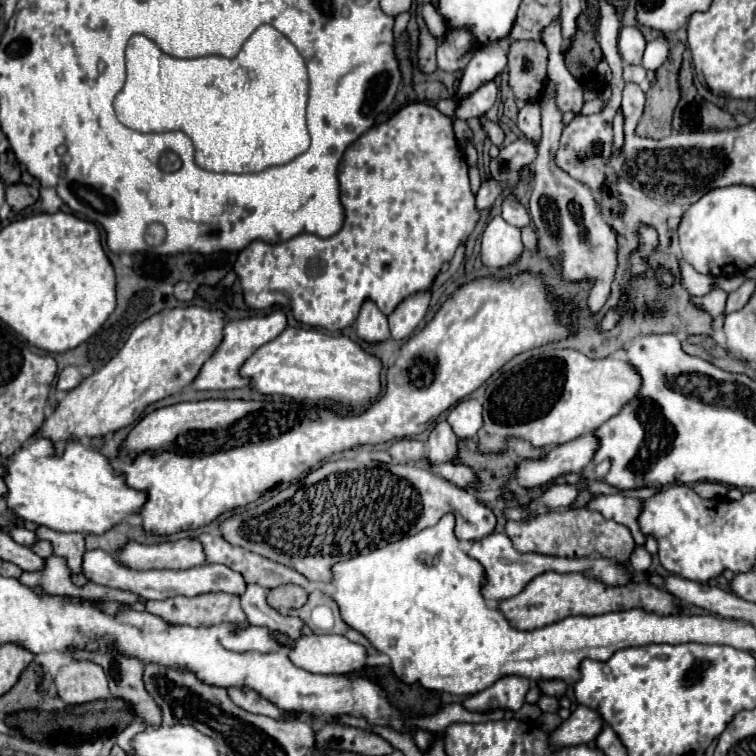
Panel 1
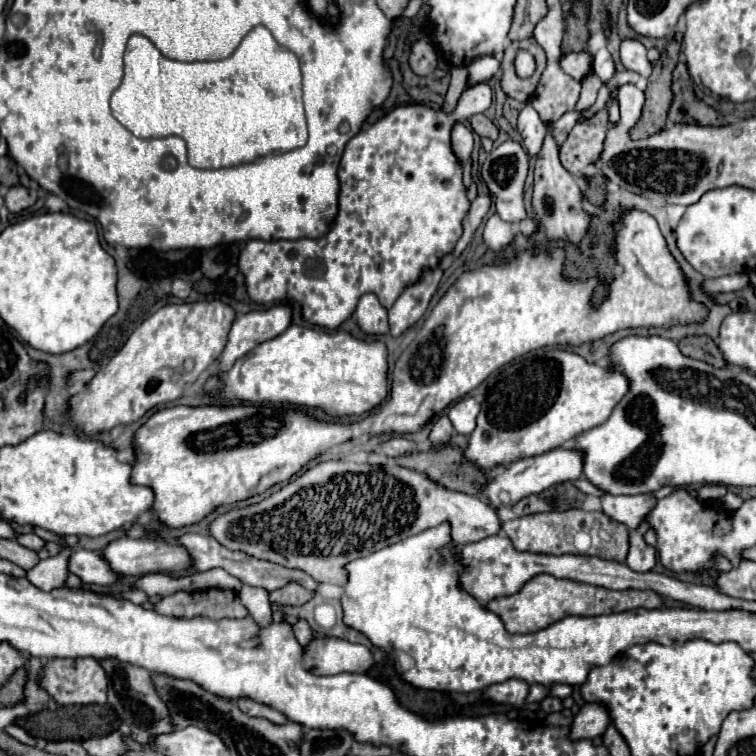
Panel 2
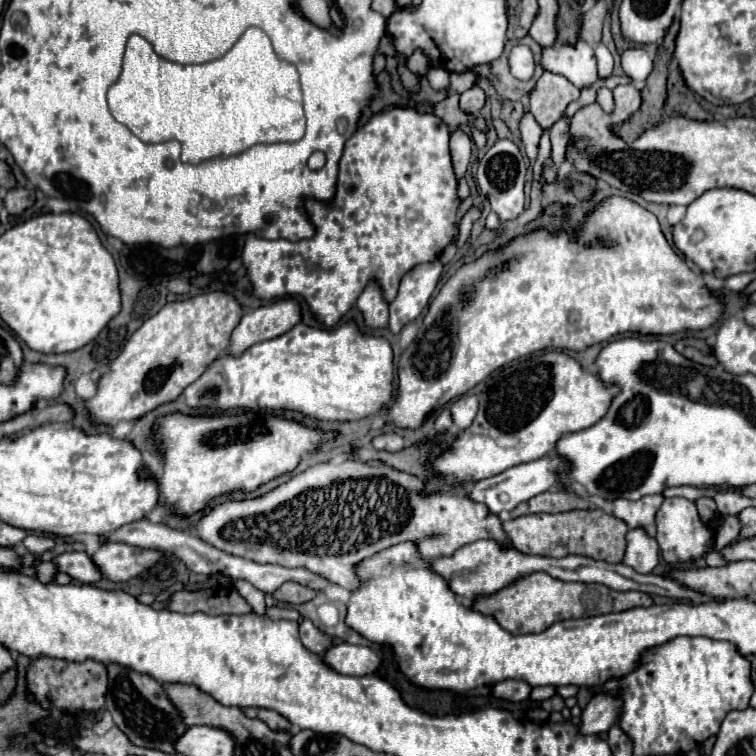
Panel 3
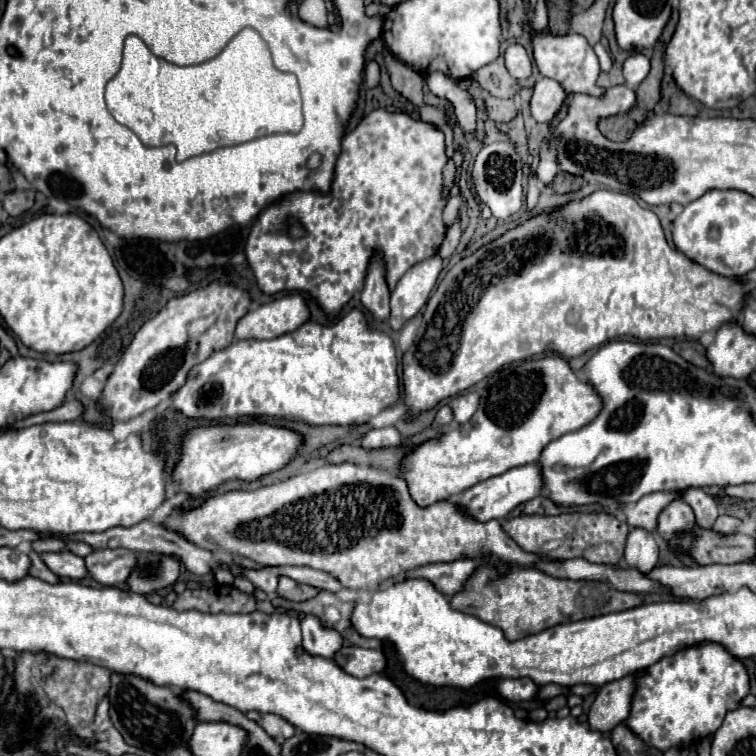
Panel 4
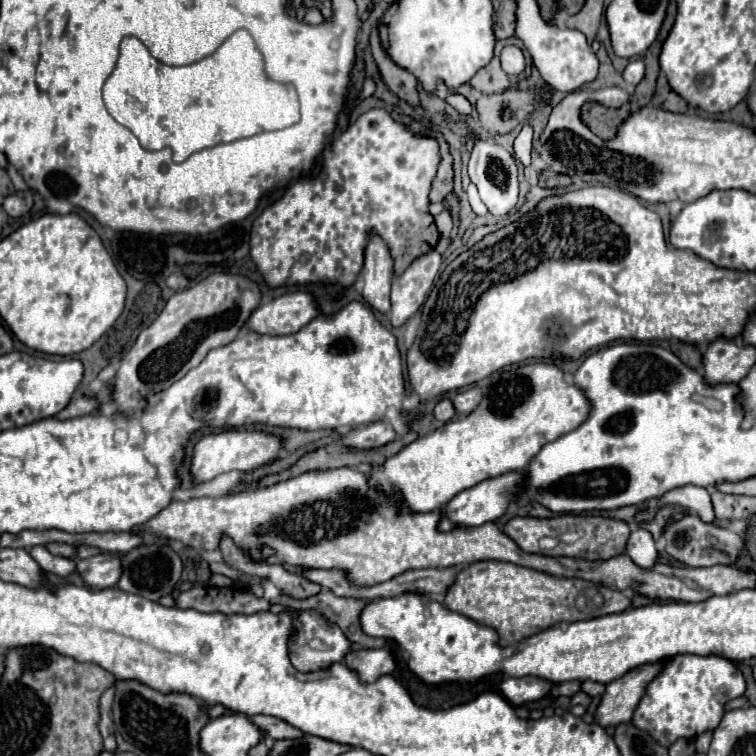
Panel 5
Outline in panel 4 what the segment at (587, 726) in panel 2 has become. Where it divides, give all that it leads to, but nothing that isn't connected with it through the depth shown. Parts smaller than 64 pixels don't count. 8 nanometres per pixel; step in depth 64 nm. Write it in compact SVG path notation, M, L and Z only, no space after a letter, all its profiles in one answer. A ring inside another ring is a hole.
M638 674L624 676L622 680L604 684L602 690L598 690L588 712L590 728L596 728L598 732L610 732L628 718L636 676Z

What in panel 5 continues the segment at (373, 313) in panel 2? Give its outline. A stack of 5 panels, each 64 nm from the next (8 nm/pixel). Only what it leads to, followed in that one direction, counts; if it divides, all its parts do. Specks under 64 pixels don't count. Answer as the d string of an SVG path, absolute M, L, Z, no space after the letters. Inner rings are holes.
M374 236L366 246L366 260L362 268L362 296L378 312L386 314L390 308L390 282L392 282L392 258L388 246Z

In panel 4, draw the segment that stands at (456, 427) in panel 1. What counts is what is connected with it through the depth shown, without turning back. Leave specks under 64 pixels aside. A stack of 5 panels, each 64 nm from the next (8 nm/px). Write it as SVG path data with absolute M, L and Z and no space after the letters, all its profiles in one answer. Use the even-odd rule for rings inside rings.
M466 392L466 394L460 394L460 396L454 396L452 400L450 400L450 408L452 408L452 412L454 412L454 420L458 422L458 424L466 424L472 416L474 416L474 412L476 412L476 408L478 408L478 394L476 392Z

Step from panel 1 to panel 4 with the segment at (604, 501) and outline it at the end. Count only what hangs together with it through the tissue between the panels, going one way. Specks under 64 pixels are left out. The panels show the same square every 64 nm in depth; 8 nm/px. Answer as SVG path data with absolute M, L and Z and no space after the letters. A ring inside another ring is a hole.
M656 492L640 498L634 504L620 504L620 512L626 516L626 522L634 528L644 528L648 532L656 530L656 518L662 512L662 508L678 498L676 492Z

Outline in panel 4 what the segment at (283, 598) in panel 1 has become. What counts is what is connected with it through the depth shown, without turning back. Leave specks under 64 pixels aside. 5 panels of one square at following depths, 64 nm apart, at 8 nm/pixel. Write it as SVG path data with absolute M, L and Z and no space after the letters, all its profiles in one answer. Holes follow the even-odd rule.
M280 578L280 584L278 584L278 596L280 598L286 598L286 600L292 600L292 602L304 602L304 600L310 600L318 594L316 588L312 586L304 586L304 584L298 584L290 578Z

